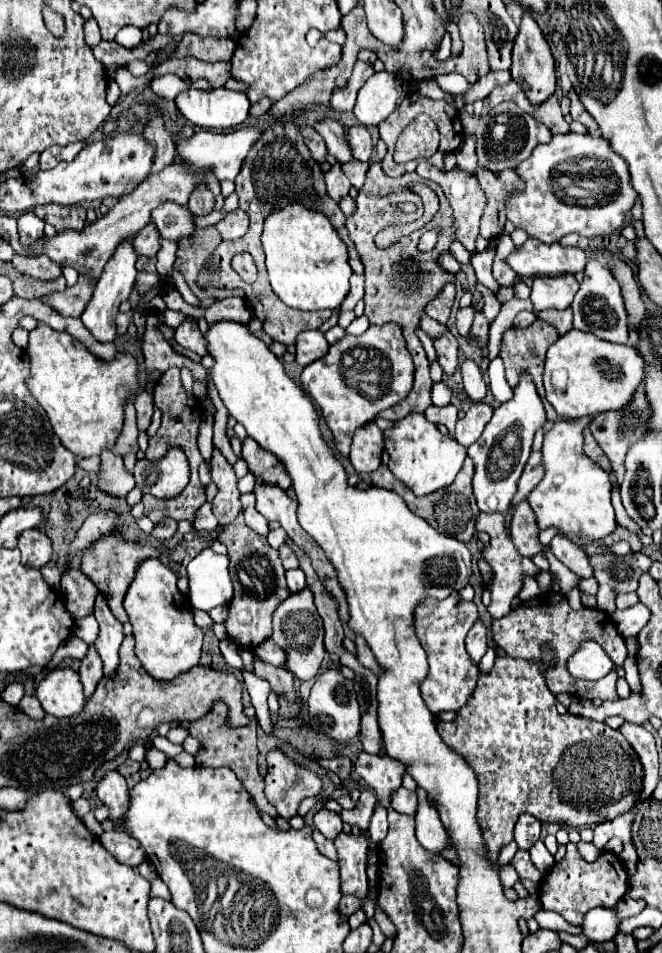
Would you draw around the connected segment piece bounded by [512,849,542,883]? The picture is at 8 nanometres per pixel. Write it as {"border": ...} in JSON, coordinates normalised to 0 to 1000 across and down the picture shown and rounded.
{"border":[[[782,891],[779,897],[776,897],[776,901],[773,901],[773,908],[779,910],[785,922],[801,922],[801,924],[807,924],[807,927],[816,927],[816,924],[819,924],[819,916],[807,910],[798,893]]]}

